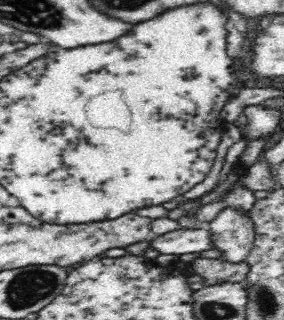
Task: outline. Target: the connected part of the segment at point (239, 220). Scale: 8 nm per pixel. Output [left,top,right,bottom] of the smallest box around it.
[209,209,255,262]

